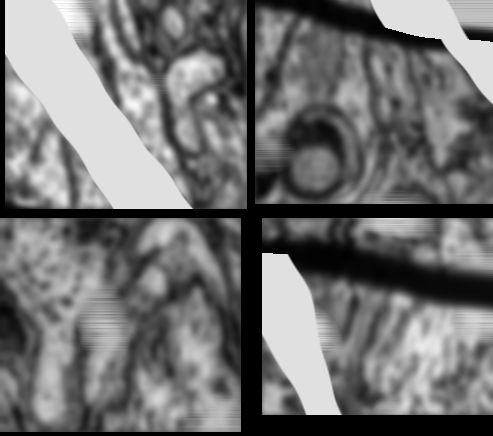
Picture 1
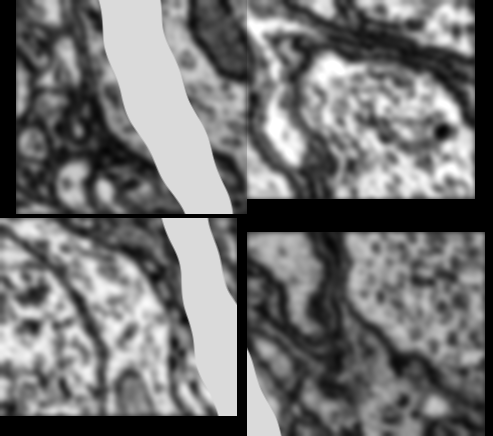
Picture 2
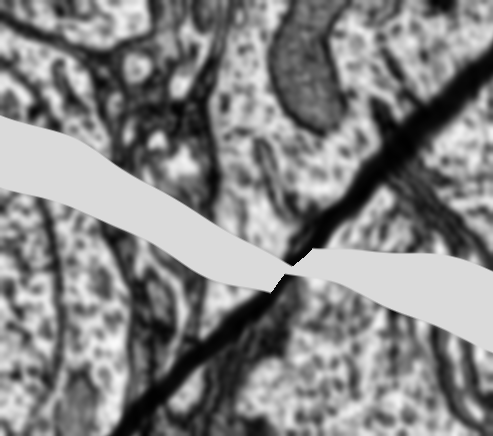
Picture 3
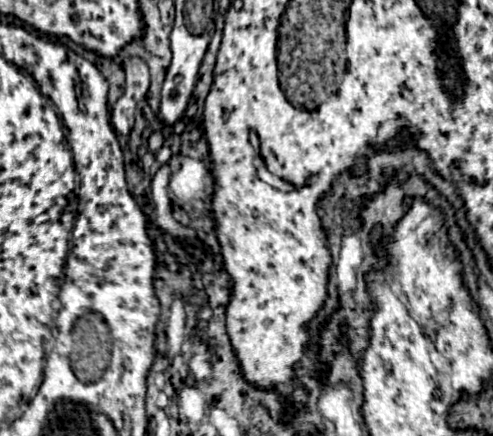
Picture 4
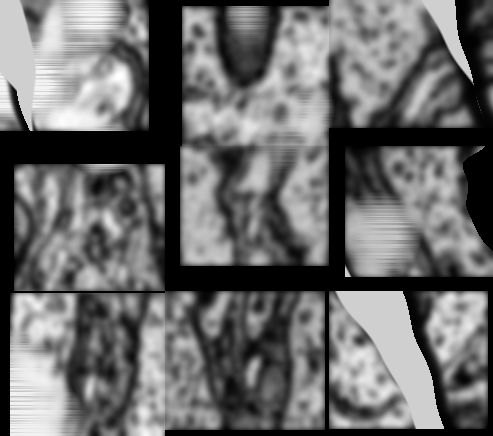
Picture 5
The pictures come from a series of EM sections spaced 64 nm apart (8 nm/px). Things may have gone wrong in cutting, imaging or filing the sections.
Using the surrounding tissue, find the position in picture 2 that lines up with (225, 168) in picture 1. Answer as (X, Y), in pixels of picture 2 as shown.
(139, 224)

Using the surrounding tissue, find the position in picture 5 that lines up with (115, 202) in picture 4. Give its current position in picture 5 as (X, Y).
(198, 407)

